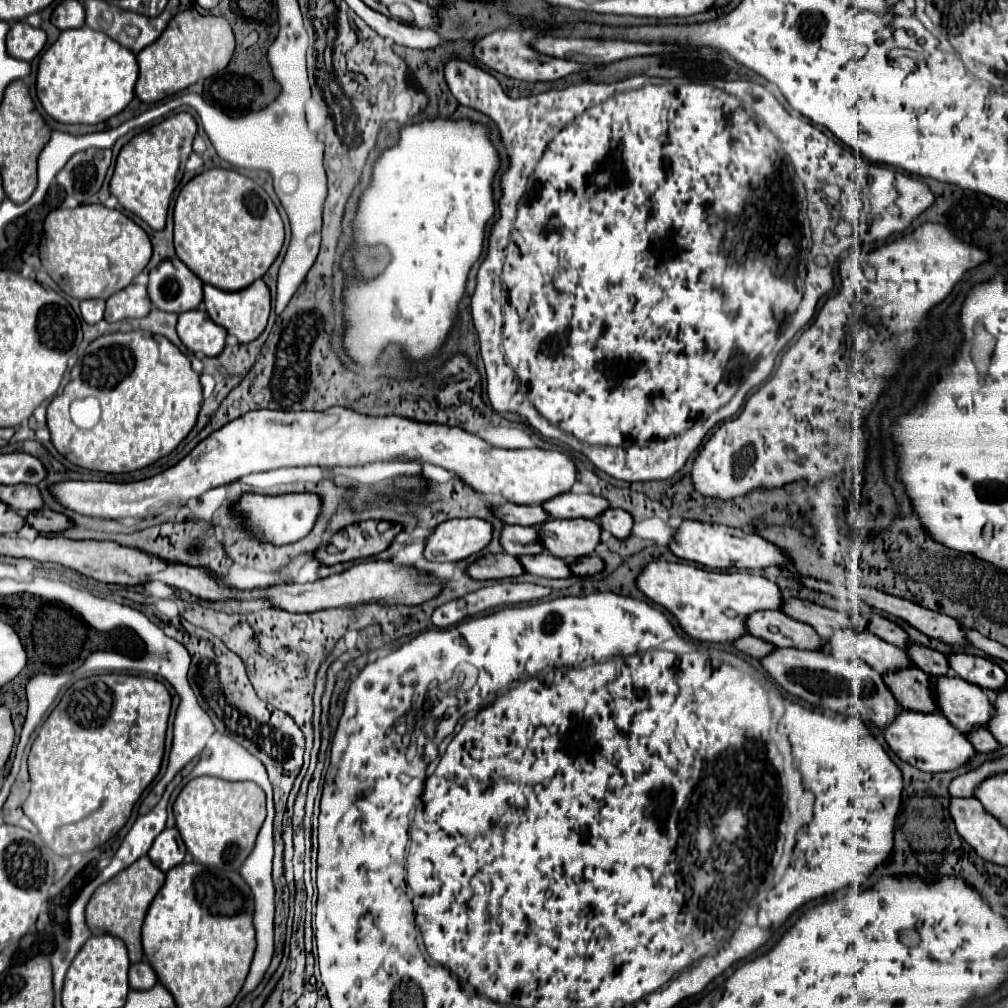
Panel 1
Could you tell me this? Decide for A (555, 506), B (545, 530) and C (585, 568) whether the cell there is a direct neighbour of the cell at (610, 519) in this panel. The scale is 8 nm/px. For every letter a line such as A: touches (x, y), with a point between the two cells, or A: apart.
A: touches (602, 511)
B: touches (598, 524)
C: apart

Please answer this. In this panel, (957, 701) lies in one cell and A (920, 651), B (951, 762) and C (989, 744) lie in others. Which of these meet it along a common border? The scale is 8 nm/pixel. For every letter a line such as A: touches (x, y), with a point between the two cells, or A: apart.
A: touches (939, 675)
B: touches (949, 722)
C: touches (975, 727)

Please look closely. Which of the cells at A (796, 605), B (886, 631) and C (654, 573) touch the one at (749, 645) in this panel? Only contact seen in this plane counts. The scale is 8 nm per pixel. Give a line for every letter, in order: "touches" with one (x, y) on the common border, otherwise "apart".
A: apart
B: apart
C: touches (738, 637)

